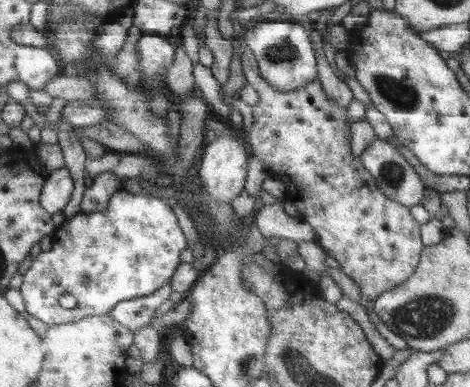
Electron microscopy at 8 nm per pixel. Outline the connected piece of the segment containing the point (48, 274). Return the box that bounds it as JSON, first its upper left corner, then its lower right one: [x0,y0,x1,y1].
[18,188,188,327]

